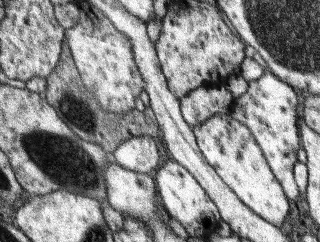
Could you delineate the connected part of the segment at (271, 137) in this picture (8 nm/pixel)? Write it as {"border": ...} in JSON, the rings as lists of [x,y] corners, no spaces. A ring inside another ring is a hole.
{"border":[[[264,70],[262,76],[249,83],[246,93],[235,99],[230,114],[234,119],[249,127],[257,139],[257,145],[261,147],[269,168],[274,172],[274,177],[282,184],[286,197],[290,201],[298,197],[298,189],[292,179],[292,165],[298,162],[296,151],[300,147],[298,143],[298,126],[296,120],[298,109],[298,97],[292,87],[282,83],[281,78],[276,79],[268,70]]]}

